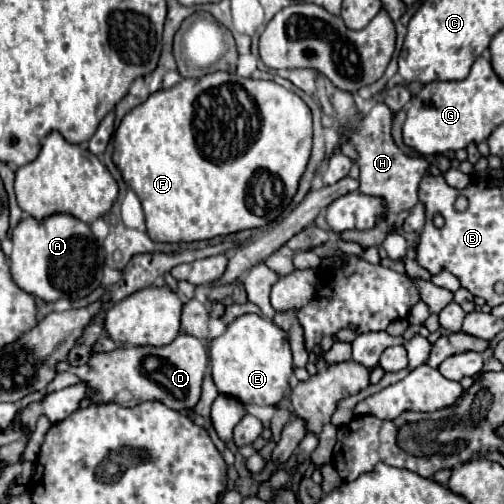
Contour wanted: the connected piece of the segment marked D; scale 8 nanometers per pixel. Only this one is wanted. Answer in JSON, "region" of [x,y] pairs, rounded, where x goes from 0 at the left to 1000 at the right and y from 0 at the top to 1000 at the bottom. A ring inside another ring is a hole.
{"region":[[[353,665],[337,685],[325,688],[238,688],[222,700],[190,700],[187,708],[175,712],[175,720],[147,728],[147,740],[175,760],[175,780],[171,788],[183,792],[183,800],[234,800],[234,804],[250,804],[250,808],[266,808],[274,800],[286,796],[317,796],[337,812],[361,815],[369,808],[385,808],[397,796],[397,776],[401,776],[401,756],[409,744],[409,728],[413,728],[413,700],[401,677],[393,677],[381,665]],[[290,708],[310,708],[313,720],[298,732],[286,736],[286,712]]]}

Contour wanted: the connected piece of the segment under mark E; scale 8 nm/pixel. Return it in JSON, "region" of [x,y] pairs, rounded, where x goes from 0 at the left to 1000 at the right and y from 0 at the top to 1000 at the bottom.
{"region":[[[480,625],[448,657],[417,677],[417,732],[429,772],[484,804],[552,804],[579,744],[579,704],[567,661],[516,625]]]}

